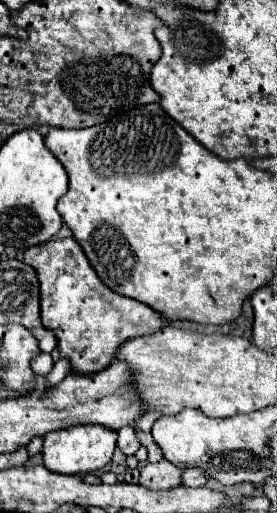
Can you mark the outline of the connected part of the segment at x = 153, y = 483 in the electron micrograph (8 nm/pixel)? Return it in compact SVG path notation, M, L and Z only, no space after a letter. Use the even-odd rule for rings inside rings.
M161 460L155 464L145 464L141 468L141 478L139 484L151 490L167 490L167 488L175 488L181 484L181 468L177 468L175 464Z

